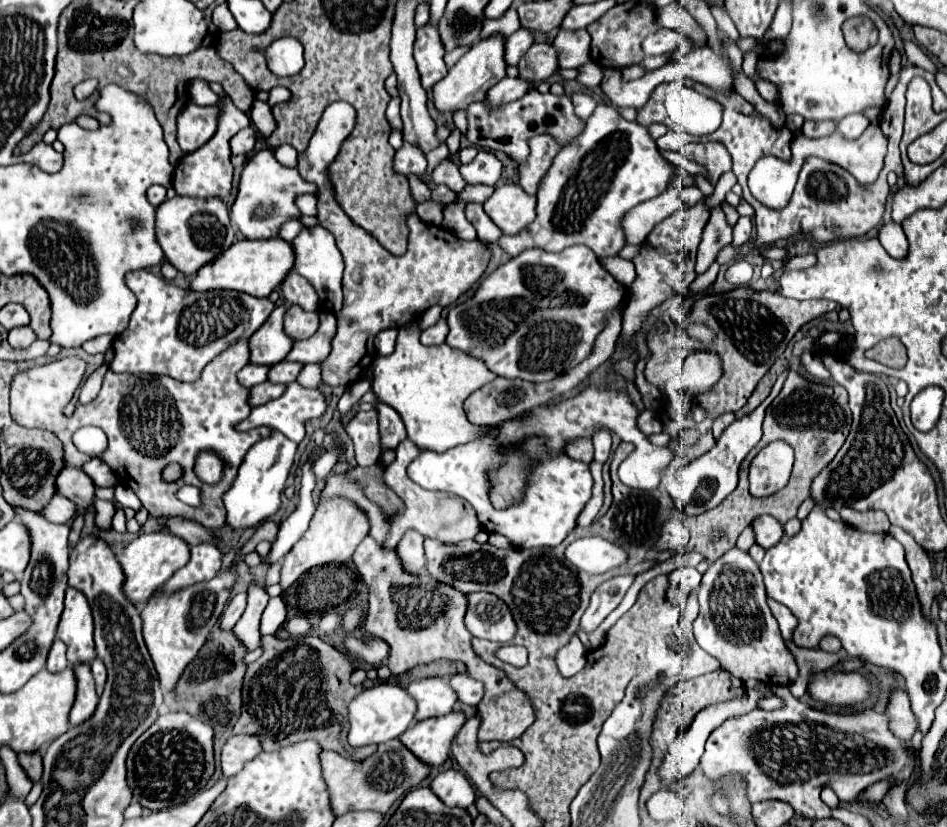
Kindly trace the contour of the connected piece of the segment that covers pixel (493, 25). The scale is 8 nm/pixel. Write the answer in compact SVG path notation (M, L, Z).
M515 6L509 8L501 18L497 20L485 20L483 28L481 28L481 38L489 38L489 36L509 36L513 32L517 32L521 28L519 24L519 18L517 18L517 10Z

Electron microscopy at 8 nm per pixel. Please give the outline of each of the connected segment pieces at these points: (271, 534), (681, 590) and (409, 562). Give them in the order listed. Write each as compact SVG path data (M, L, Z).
M265 520L259 524L255 528L255 532L248 540L247 544L239 550L239 554L241 554L241 556L245 556L247 552L255 550L255 546L257 546L259 542L263 542L263 540L273 542L273 540L275 540L275 536L277 536L277 528L279 528L279 524L277 524L277 522L273 522L273 520Z
M677 568L669 574L669 588L665 592L665 600L669 604L673 604L673 596L683 596L687 600L687 596L697 590L701 584L701 574L695 568Z
M407 530L403 540L397 546L397 556L401 560L401 566L409 574L421 574L425 568L425 556L423 556L423 536L415 530Z

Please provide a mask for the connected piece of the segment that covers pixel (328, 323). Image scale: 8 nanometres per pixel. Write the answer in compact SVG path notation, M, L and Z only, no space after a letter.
M319 310L317 314L321 318L319 330L303 342L295 342L293 352L285 360L307 364L307 362L321 362L329 356L331 338L335 334L335 316L331 312L325 312L325 310Z

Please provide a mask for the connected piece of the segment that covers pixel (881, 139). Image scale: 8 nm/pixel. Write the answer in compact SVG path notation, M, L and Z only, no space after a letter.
M872 122L871 126L857 140L851 140L851 146L847 140L823 140L821 146L791 146L791 154L797 164L803 164L803 160L807 160L809 156L829 160L831 164L837 164L837 166L845 168L849 174L853 174L857 178L857 182L871 184L873 180L877 180L877 176L883 168L883 158L887 154L887 138L881 132L879 123Z

